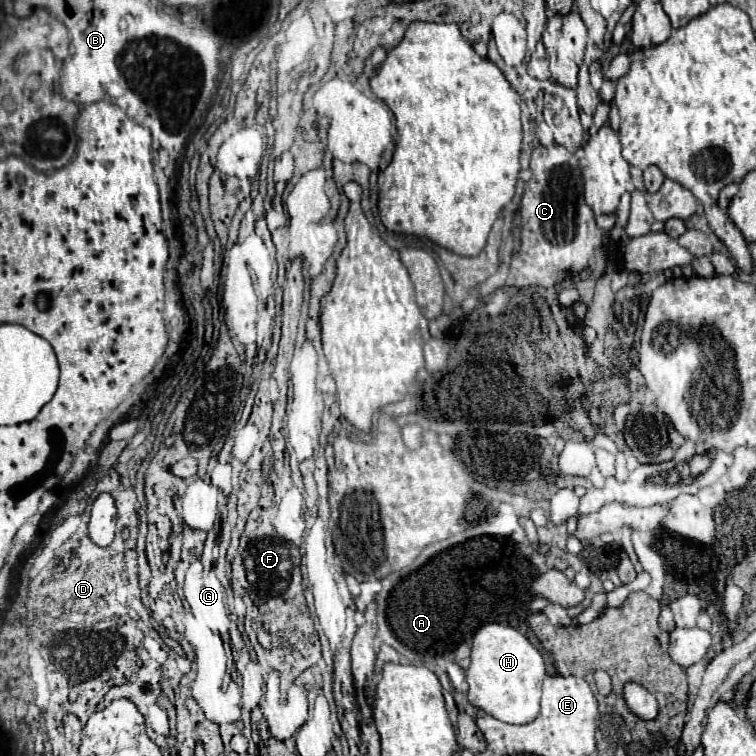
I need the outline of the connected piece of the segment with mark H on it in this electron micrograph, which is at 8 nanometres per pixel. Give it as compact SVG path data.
M499 622L481 626L475 632L475 636L465 638L465 640L471 643L471 664L465 672L465 678L469 684L469 702L507 724L527 724L535 720L539 714L541 684L545 678L545 662L543 662L541 652L521 632L517 632L509 624L499 624Z

